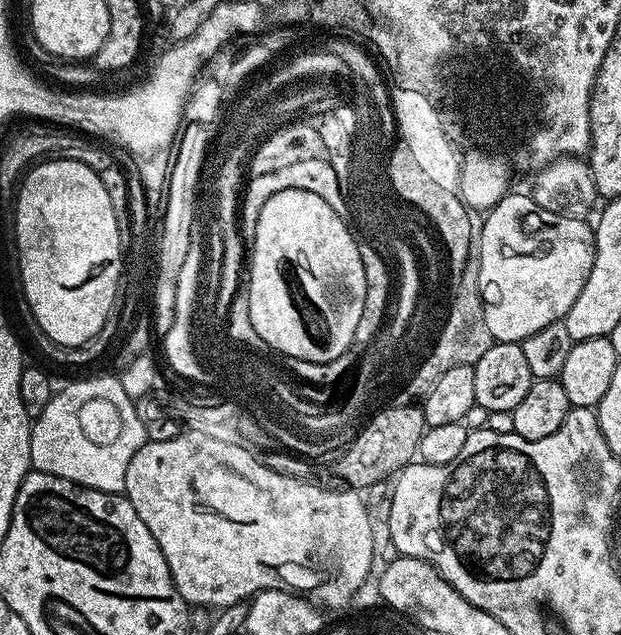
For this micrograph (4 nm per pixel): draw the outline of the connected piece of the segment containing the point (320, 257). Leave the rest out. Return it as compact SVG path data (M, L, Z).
M291 185L285 186L282 193L274 193L274 197L270 197L270 201L266 201L266 205L262 205L262 209L258 213L258 225L254 233L254 241L250 244L250 262L246 267L246 292L252 298L252 302L248 304L252 308L249 313L256 321L256 328L259 328L264 339L276 347L284 348L284 351L302 356L302 361L312 362L328 362L354 347L354 333L358 333L357 324L362 318L362 305L366 305L366 269L362 269L362 250L361 244L356 244L356 239L352 236L350 228L344 224L342 216L336 212L337 208L333 204L328 203L322 197L318 197L318 193L308 191L306 189L298 189Z

